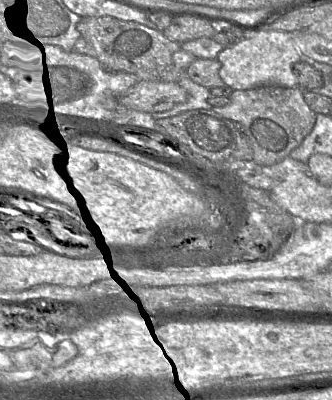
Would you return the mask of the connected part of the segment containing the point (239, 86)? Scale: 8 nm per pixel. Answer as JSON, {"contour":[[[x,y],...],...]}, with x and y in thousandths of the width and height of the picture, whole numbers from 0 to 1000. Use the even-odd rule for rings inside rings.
{"contour":[[[798,73],[771,83],[738,83],[717,108],[672,120],[651,145],[666,158],[660,188],[678,213],[702,225],[741,225],[801,213],[858,220],[898,215],[880,163],[904,150],[901,125],[886,110],[886,85]]]}

